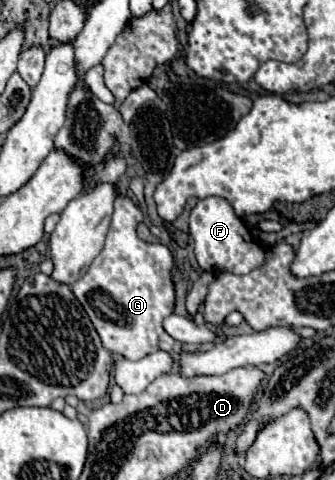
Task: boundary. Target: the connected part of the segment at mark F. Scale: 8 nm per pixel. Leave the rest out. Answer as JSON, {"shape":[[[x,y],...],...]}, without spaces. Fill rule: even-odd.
{"shape":[[[209,196],[199,200],[189,216],[189,234],[195,242],[195,256],[203,270],[243,275],[263,264],[263,248],[255,242],[245,222],[235,216],[225,198]]]}

